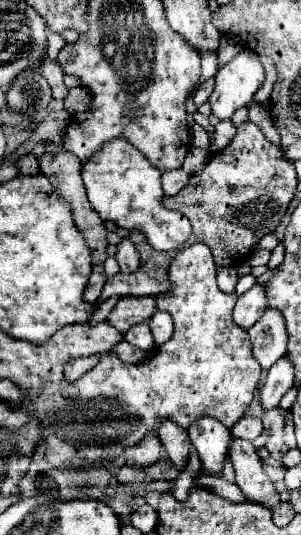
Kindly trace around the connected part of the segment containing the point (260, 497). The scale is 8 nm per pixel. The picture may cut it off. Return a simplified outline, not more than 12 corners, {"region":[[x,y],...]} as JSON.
{"region":[[232,437],[228,459],[248,501],[274,509],[278,491],[250,441]]}

